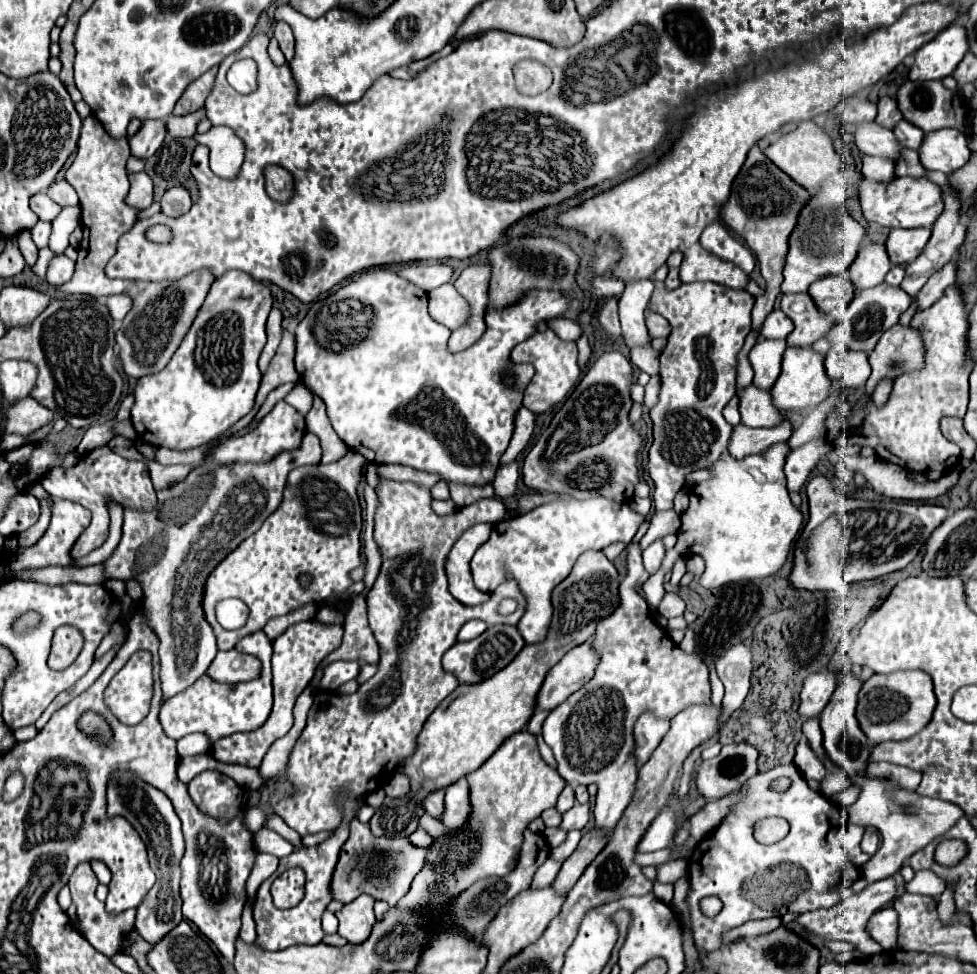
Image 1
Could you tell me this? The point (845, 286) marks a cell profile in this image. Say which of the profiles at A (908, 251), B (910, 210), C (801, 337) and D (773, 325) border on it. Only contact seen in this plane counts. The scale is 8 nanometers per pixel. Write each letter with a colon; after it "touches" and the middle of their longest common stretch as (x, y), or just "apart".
A: apart
B: apart
C: touches (816, 304)
D: apart

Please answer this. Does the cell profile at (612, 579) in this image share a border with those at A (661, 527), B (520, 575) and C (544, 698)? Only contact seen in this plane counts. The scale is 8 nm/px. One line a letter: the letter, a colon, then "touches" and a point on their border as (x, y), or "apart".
A: apart
B: touches (554, 587)
C: touches (554, 665)

